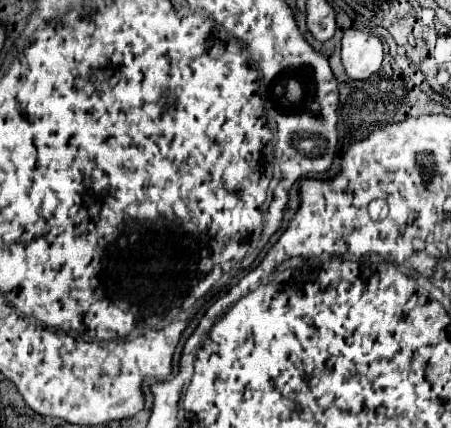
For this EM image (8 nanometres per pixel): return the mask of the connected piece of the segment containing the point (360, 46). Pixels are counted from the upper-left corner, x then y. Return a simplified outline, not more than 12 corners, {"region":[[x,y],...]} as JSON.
{"region":[[351,27],[341,57],[351,79],[381,67],[379,37]]}

